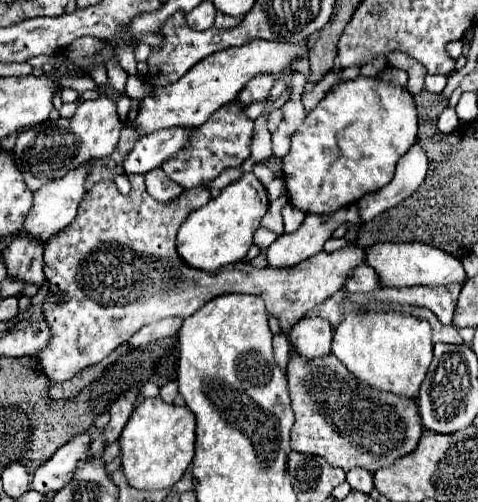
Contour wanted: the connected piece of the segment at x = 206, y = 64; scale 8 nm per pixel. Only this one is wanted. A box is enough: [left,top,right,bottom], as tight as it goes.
[136,40,308,134]

